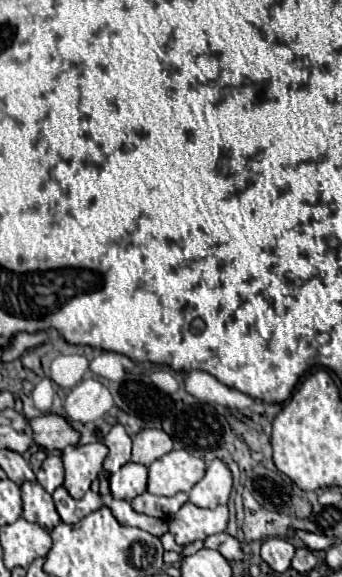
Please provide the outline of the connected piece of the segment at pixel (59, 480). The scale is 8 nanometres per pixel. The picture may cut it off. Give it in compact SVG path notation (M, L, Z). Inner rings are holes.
M51 454L51 456L45 458L41 470L37 472L37 480L39 480L39 484L41 484L49 494L53 494L55 488L63 486L63 474L65 474L65 468L63 468L61 456Z

